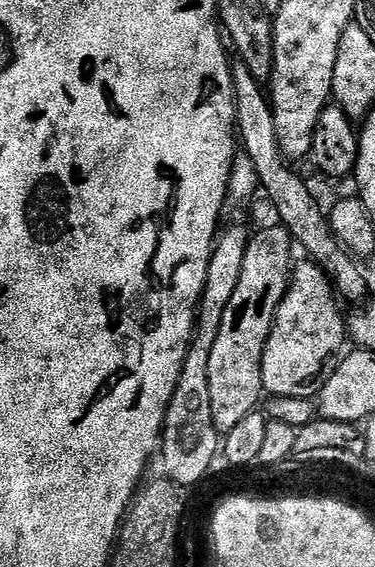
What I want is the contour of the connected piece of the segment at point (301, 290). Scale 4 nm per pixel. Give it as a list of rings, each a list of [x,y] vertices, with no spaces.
[[[301,262],[293,267],[290,287],[274,318],[274,328],[262,357],[263,391],[276,398],[317,396],[322,391],[319,380],[327,377],[328,367],[335,361],[334,353],[348,338],[348,326],[344,314],[342,318],[338,311],[340,302],[330,275],[317,262]]]

